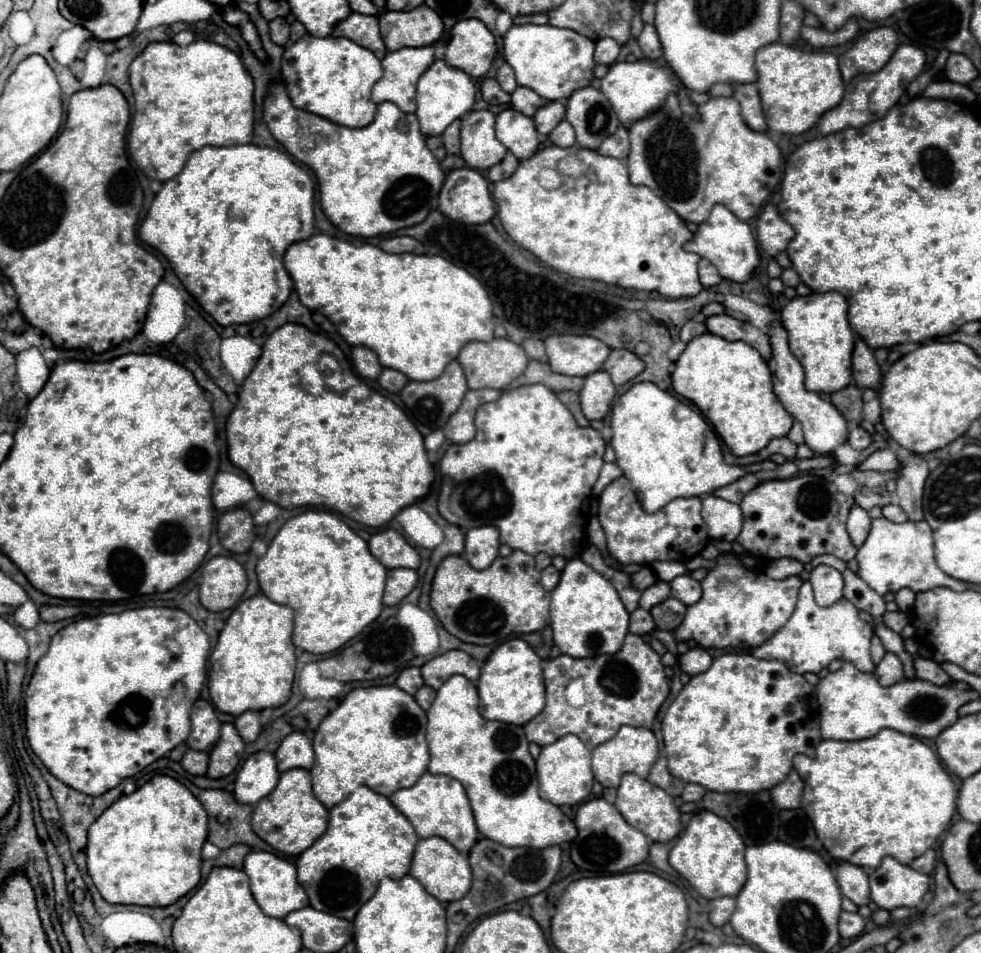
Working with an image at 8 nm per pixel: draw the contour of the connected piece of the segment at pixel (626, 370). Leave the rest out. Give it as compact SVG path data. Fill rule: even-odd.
M622 348L622 350L612 350L602 368L610 374L612 382L620 386L638 376L644 370L644 362L634 352Z

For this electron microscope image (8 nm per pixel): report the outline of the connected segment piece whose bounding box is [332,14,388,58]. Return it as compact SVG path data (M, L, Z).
M350 14L350 18L342 20L334 32L334 38L350 38L352 42L358 42L360 46L366 46L372 50L378 58L386 56L386 46L380 38L378 30L378 18L376 16L364 16L364 14Z

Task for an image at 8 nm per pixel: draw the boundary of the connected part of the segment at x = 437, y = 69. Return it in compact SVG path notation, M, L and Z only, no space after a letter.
M436 58L416 84L416 104L418 104L416 116L422 132L428 136L440 136L450 122L470 112L474 98L476 98L474 80L466 72L446 64L442 58Z

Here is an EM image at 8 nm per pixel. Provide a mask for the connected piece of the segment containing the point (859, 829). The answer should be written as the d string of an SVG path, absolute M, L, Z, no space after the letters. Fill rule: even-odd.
M890 728L880 730L872 738L856 742L822 740L814 756L798 754L794 758L794 768L804 780L802 808L810 816L828 854L836 860L844 860L862 868L876 868L884 856L892 856L902 864L910 864L914 858L922 856L934 846L940 834L948 828L956 808L958 790L932 748L914 736L906 736Z

